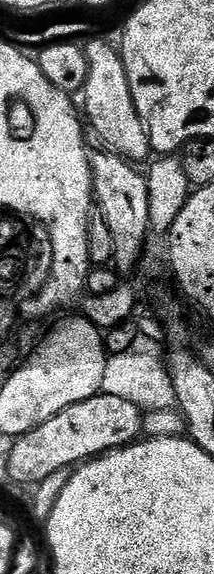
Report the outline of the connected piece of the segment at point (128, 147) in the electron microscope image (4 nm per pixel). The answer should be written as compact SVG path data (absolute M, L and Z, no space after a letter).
M90 39L86 46L89 59L89 73L83 99L83 116L88 127L98 136L100 143L110 152L118 152L124 160L138 162L148 161L151 156L149 135L135 110L135 102L131 98L131 86L127 82L127 70L121 61L120 51L101 40Z

